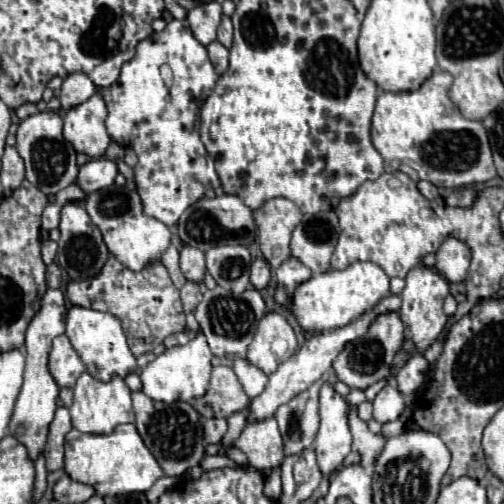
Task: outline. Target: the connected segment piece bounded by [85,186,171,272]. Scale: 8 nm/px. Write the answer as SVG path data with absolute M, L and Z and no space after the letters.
M113 186L111 190L93 192L85 202L85 210L91 222L95 222L95 226L101 230L109 252L133 272L147 268L151 262L159 262L161 254L171 244L171 230L163 222L147 216L143 212L139 194L125 186Z

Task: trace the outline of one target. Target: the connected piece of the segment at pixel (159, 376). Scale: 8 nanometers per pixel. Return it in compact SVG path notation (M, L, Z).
M199 332L191 342L187 342L185 346L175 346L175 348L167 348L163 354L159 354L153 362L149 362L141 372L139 378L143 382L143 392L157 402L193 402L195 398L201 398L207 392L207 384L209 384L209 376L211 376L211 350L207 346L207 340L203 338L203 334Z

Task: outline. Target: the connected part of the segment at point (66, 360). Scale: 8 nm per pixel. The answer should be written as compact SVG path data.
M65 334L53 340L51 352L49 352L49 372L59 386L67 386L67 388L73 388L79 374L85 372L83 360L79 358L79 354L75 352L75 348L71 346Z

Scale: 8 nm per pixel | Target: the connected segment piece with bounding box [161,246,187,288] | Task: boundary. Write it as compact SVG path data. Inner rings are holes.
M171 246L171 248L163 254L161 264L167 268L167 272L169 272L169 276L171 276L171 280L175 282L177 288L181 288L181 286L187 282L187 280L183 278L181 270L179 270L179 250L177 250L175 246Z

